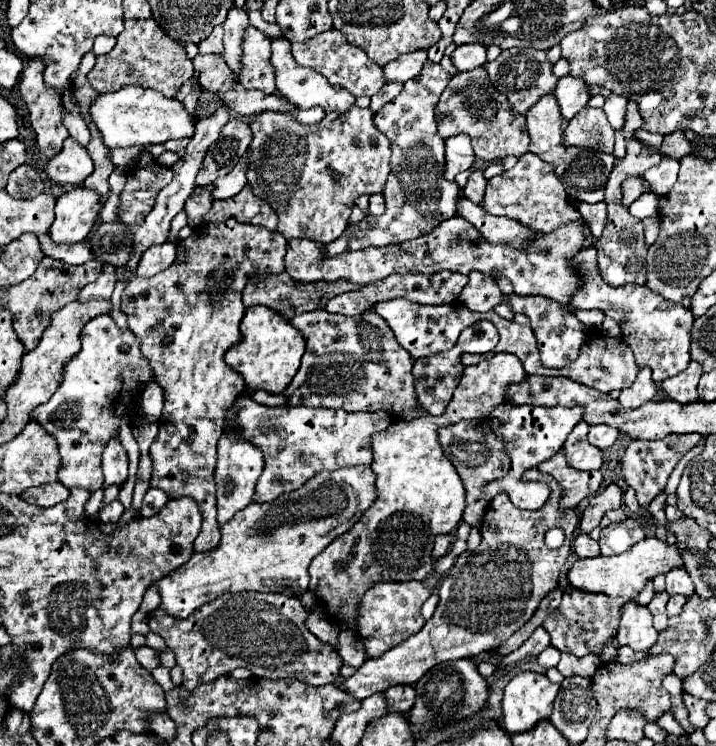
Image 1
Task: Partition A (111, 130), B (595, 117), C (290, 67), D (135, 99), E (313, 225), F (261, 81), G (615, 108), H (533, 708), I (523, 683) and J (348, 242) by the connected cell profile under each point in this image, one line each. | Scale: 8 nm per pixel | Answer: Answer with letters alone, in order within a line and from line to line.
A D
B
C
E
F
G
H I
J

